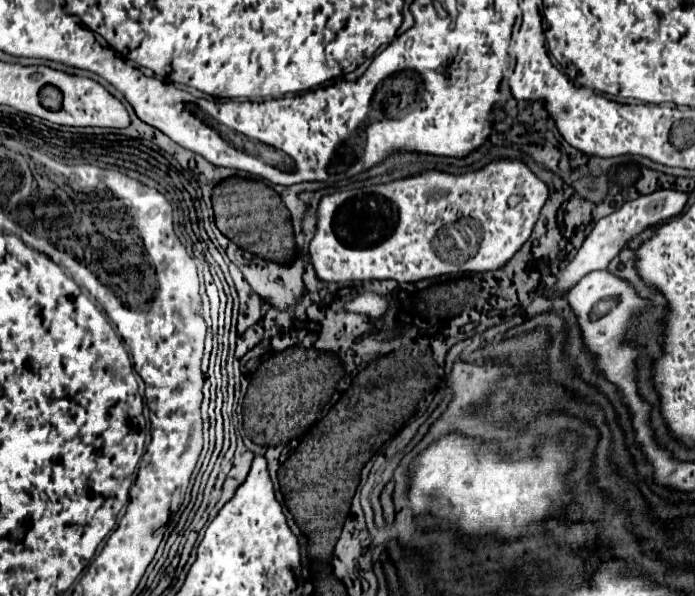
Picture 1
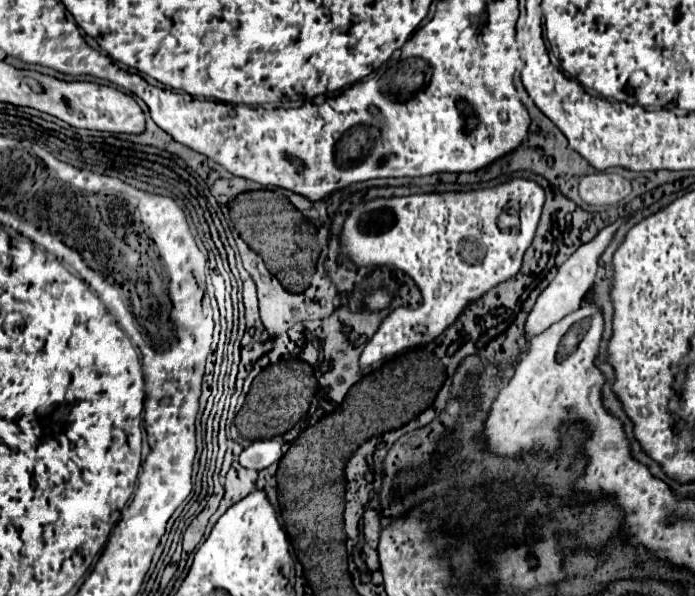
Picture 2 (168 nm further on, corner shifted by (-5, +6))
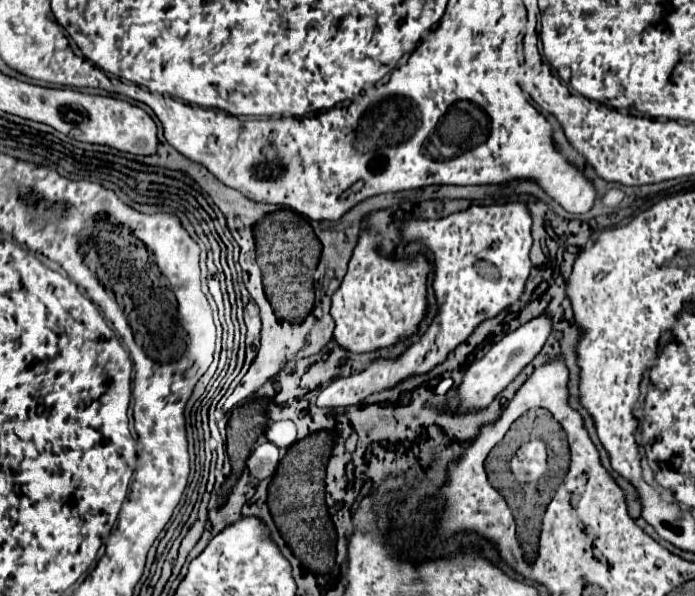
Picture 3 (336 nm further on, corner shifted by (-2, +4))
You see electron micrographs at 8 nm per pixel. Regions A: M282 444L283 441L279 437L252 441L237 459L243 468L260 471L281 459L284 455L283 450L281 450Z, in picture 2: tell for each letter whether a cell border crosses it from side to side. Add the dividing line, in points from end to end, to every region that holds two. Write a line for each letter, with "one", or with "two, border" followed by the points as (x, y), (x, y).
A: one

